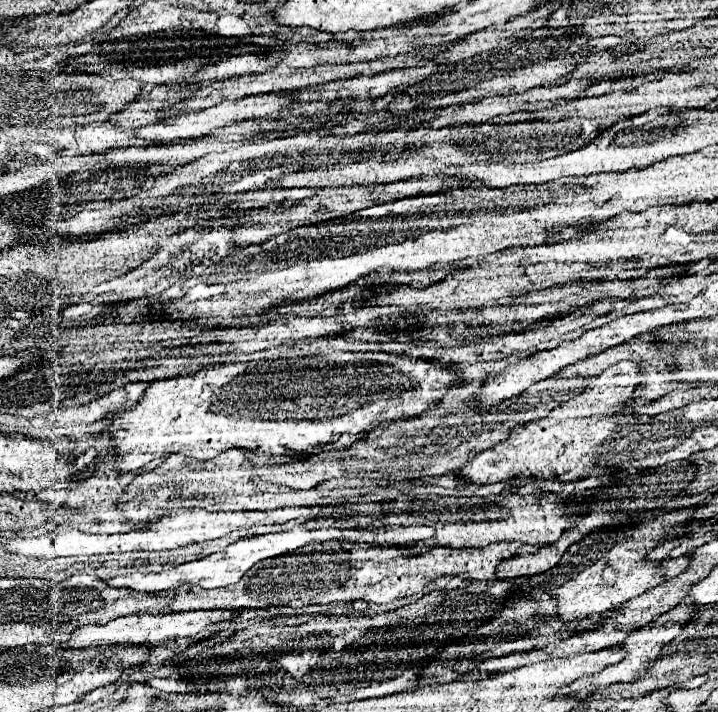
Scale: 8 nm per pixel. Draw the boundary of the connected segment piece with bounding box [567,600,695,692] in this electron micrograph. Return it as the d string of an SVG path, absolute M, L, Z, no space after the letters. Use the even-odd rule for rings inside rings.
M683 600L679 606L671 608L667 614L661 614L655 622L651 622L651 626L643 626L643 630L633 630L624 640L624 642L628 642L628 654L627 658L623 658L623 662L617 662L617 666L607 666L607 670L601 670L599 674L595 674L595 678L581 678L579 682L573 682L571 686L567 686L567 692L579 692L579 690L589 690L589 688L605 688L613 682L631 682L631 680L635 680L641 670L649 668L651 660L659 658L661 646L665 642L671 642L675 636L679 636L681 624L685 624L693 616L695 616L695 610L693 610L691 602Z

